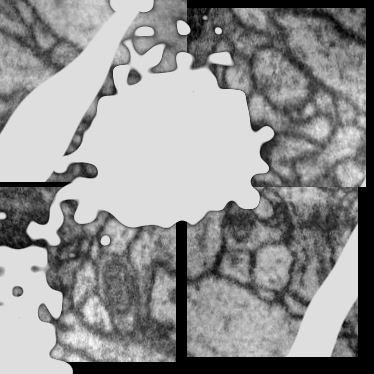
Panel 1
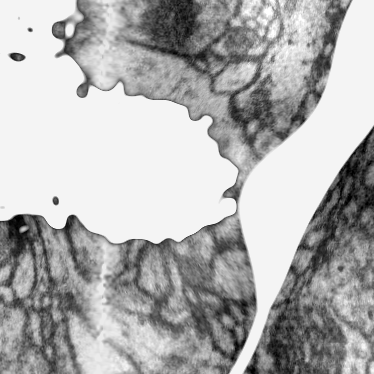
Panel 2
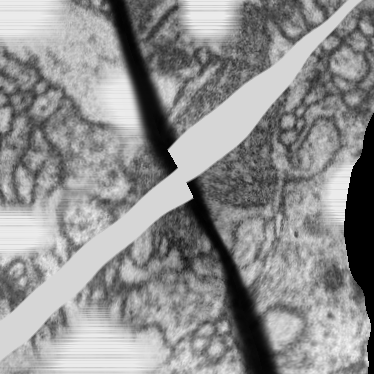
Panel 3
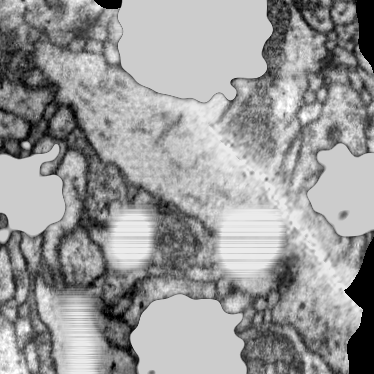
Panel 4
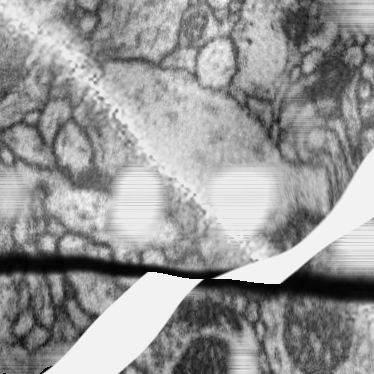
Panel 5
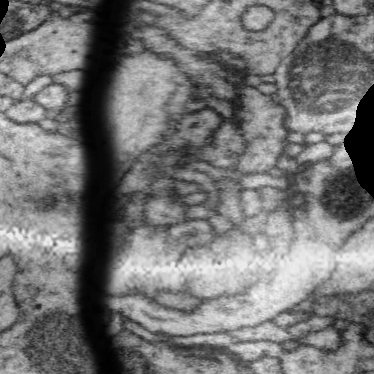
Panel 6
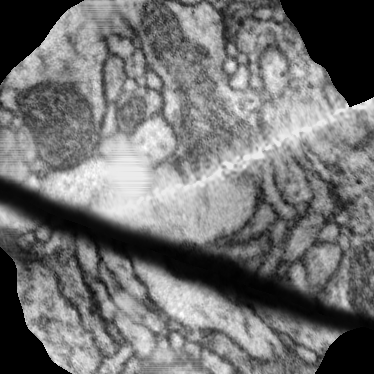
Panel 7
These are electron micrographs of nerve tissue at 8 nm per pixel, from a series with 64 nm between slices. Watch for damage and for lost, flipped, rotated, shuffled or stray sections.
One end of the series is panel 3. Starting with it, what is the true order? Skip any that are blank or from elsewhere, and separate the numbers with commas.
3, 7, 4, 2, 6, 5, 1

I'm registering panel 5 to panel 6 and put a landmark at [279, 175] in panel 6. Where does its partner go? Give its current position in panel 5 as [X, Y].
[216, 296]

